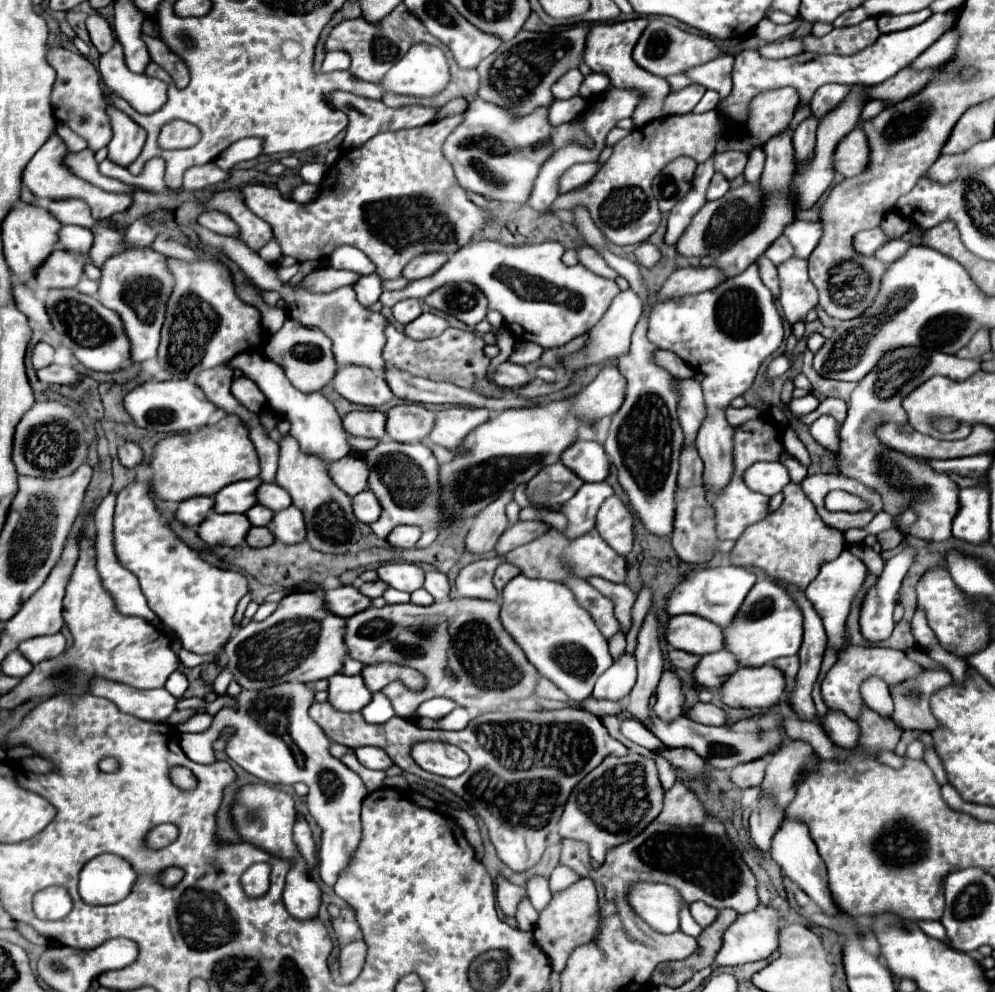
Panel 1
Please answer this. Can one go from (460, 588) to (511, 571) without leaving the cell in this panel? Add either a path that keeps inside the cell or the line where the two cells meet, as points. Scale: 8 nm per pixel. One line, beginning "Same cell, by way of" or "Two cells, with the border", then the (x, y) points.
Two cells, with the border (497, 592), (497, 589), (494, 589), (493, 576), (495, 575), (496, 569), (501, 564), (504, 564), (506, 561)

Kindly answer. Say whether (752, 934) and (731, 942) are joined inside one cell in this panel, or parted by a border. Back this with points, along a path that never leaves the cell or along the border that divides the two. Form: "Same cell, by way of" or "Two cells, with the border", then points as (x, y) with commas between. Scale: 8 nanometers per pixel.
Same cell, by way of (743, 947)

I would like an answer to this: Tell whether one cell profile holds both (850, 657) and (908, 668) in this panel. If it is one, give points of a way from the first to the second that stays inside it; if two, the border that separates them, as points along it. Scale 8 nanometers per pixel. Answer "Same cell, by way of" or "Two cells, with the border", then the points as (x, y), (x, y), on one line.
Same cell, by way of (888, 666)

